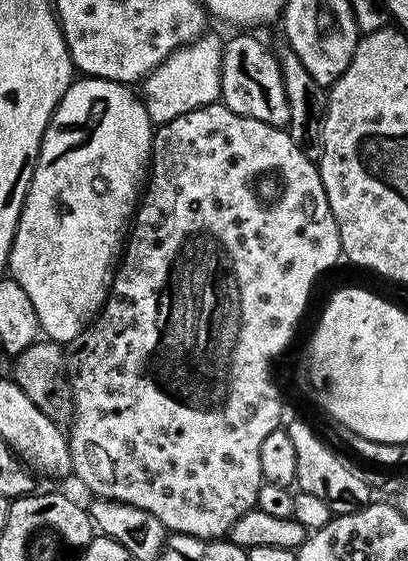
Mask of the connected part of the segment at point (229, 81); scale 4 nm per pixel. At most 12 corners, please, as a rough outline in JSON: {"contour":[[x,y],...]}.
{"contour":[[253,36],[222,43],[220,101],[289,123],[277,55]]}

